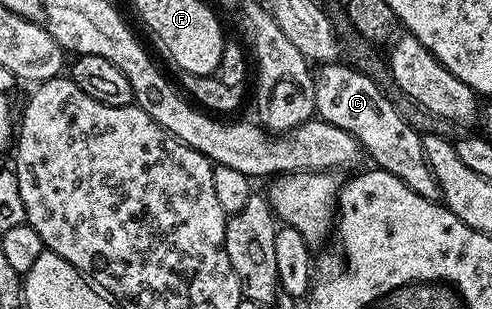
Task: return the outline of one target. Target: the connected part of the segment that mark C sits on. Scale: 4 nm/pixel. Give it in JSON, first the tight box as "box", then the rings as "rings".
{"box":[313,63,440,201],"rings":[[[321,63],[316,66],[313,75],[313,87],[315,89],[315,113],[320,120],[331,123],[335,127],[343,127],[343,131],[350,133],[361,144],[364,156],[368,160],[370,157],[376,168],[387,171],[395,175],[395,179],[407,183],[407,187],[411,187],[415,195],[423,195],[423,199],[428,201],[437,201],[440,198],[439,183],[431,169],[425,165],[421,143],[422,134],[411,128],[401,118],[399,111],[395,111],[393,104],[385,98],[381,88],[370,77],[345,63]]]}

